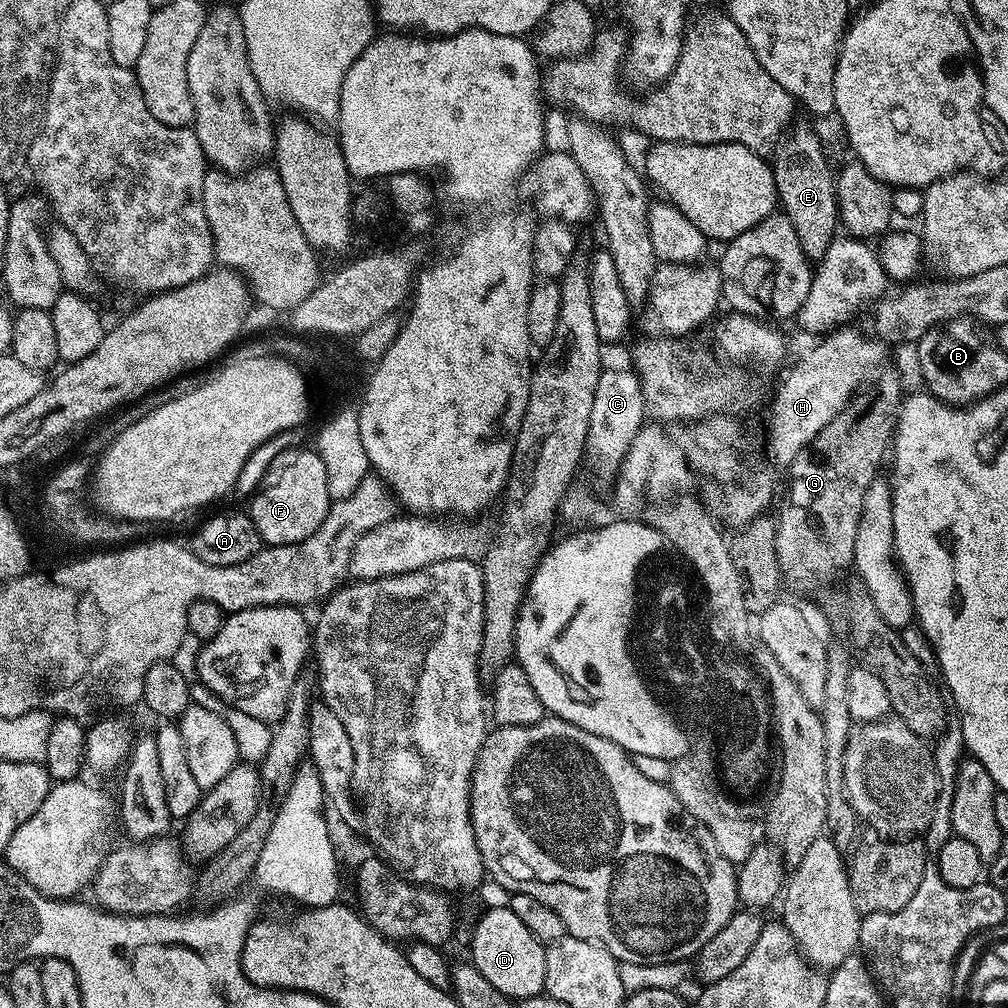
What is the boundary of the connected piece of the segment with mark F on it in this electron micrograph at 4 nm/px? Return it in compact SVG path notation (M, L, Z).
M308 450L298 453L277 474L276 481L266 485L253 498L250 515L265 545L297 544L310 538L310 534L322 526L322 518L326 518L332 501L330 486L326 486L326 465L315 450Z

